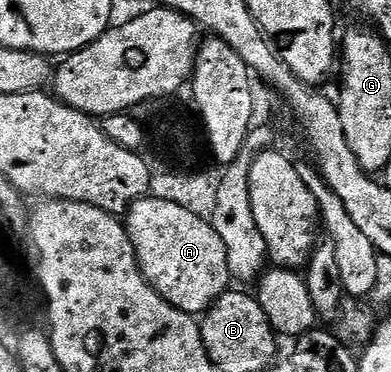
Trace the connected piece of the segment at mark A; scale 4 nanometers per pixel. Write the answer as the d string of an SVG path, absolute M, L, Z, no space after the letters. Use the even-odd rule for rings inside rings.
M147 197L137 199L124 215L126 231L134 246L142 275L150 285L160 293L173 307L184 313L198 317L210 308L225 293L232 283L228 269L228 253L224 241L216 233L210 222L196 213L188 213L188 209L180 209L180 205L172 205L172 201Z

